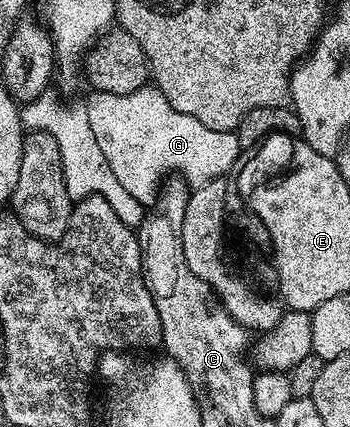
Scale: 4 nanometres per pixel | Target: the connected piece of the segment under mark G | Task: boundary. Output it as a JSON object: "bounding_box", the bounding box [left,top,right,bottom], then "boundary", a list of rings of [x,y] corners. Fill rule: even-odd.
{"bounding_box":[85,85,242,207],"boundary":[[[146,85],[134,94],[94,92],[90,96],[85,108],[96,145],[123,189],[144,207],[157,202],[166,175],[178,175],[188,186],[201,187],[207,181],[224,178],[242,152],[236,132],[209,129],[190,114],[179,113],[155,87]]]}

